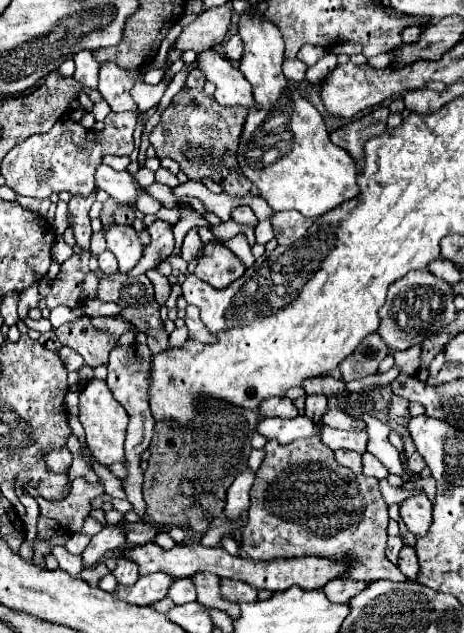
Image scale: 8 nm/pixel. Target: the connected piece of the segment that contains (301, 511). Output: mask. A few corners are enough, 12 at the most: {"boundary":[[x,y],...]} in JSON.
{"boundary":[[319,435],[267,441],[251,559],[349,557],[343,579],[407,581],[385,557],[375,477]]}

